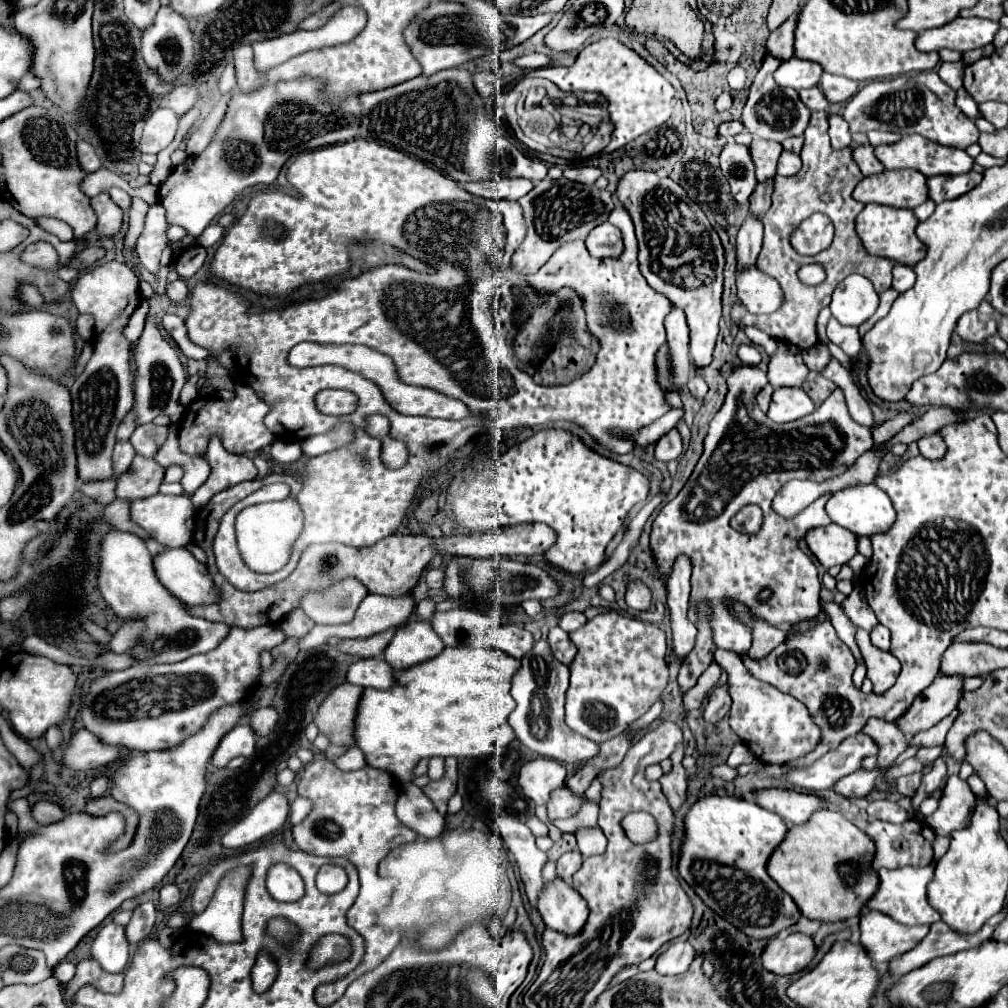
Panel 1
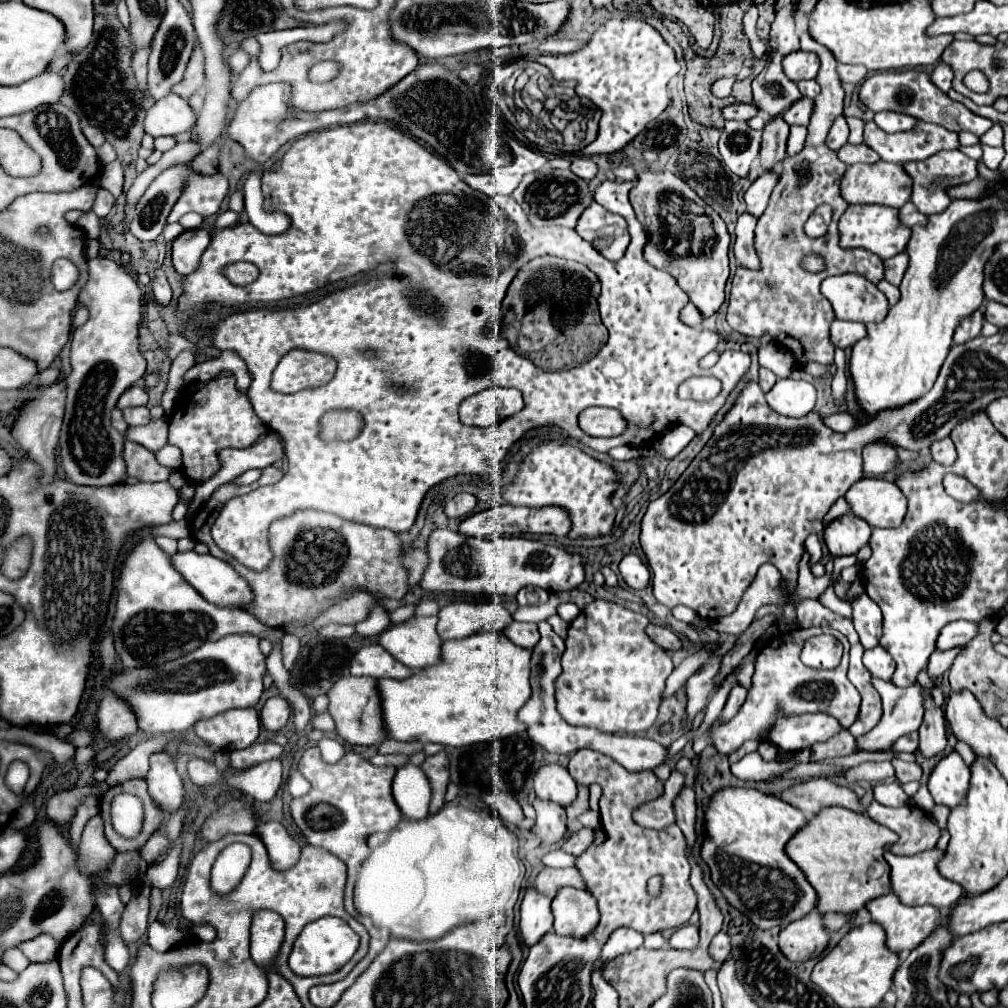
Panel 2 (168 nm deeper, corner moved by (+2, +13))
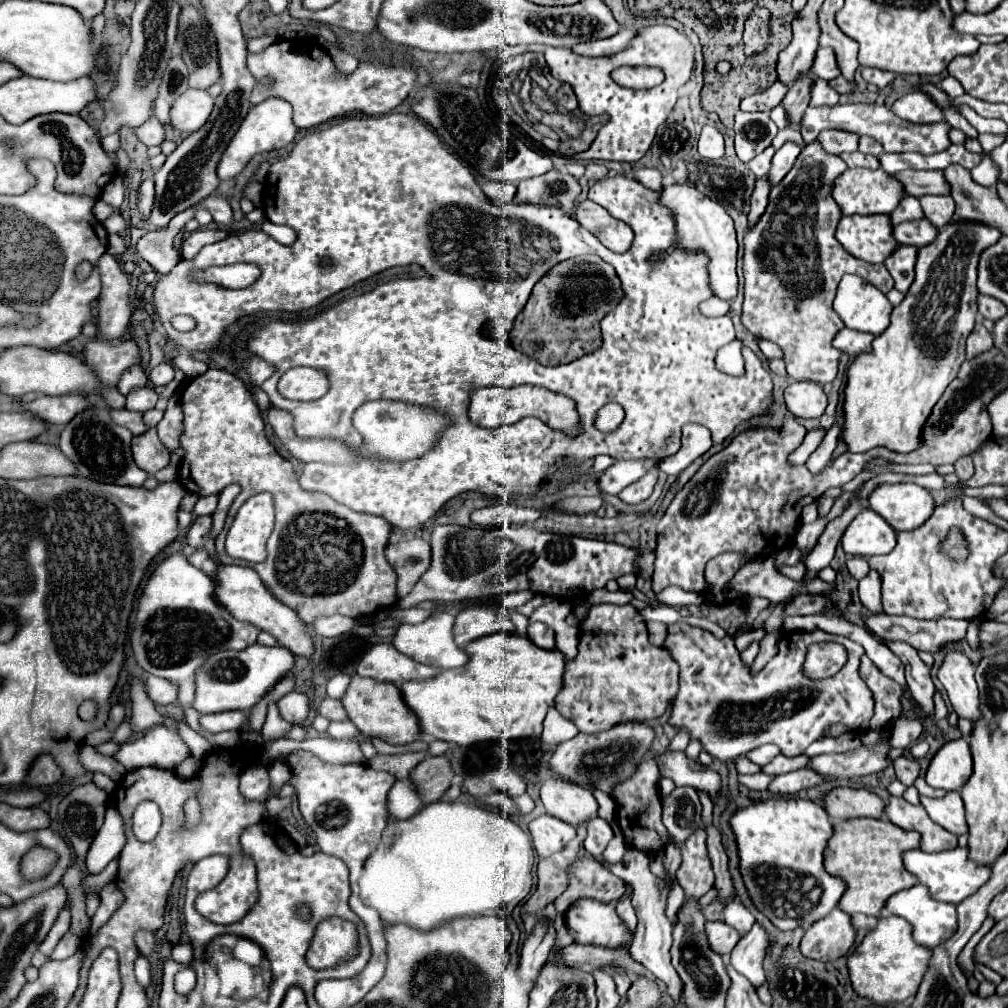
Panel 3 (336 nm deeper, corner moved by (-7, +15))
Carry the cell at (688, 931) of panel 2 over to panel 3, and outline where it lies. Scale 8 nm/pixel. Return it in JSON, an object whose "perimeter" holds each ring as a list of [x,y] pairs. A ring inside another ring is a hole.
{"perimeter":[[[722,920],[718,922],[708,922],[706,924],[706,932],[708,932],[708,940],[710,940],[710,948],[722,956],[730,954],[734,950],[734,946],[740,940],[740,932],[736,932],[734,928],[730,928],[728,924],[724,924]]]}

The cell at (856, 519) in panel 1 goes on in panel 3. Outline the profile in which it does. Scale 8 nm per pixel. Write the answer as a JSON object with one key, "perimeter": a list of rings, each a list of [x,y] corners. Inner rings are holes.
{"perimeter":[[[882,484],[870,496],[870,508],[896,532],[916,530],[936,508],[932,492],[918,484]]]}

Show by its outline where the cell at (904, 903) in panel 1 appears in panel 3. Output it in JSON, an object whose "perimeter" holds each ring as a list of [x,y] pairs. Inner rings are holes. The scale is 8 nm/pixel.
{"perimeter":[[[918,848],[908,850],[904,852],[904,866],[908,868],[908,872],[918,876],[922,884],[928,886],[932,898],[942,902],[952,902],[952,904],[960,904],[964,898],[974,894],[990,878],[990,872],[992,872],[992,868],[982,868],[982,864],[974,864],[968,858],[968,848],[952,848],[944,852],[934,852],[934,854],[922,852]]]}

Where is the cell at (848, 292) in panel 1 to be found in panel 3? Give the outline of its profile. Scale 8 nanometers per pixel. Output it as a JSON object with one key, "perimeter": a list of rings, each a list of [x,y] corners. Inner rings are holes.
{"perimeter":[[[846,274],[838,286],[834,310],[846,328],[878,336],[884,328],[888,328],[892,304],[878,288],[866,284],[866,280]]]}

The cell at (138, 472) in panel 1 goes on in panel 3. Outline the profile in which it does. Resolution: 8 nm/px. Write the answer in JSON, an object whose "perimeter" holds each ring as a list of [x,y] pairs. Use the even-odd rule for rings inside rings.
{"perimeter":[[[150,428],[142,436],[132,438],[132,456],[138,468],[142,468],[148,474],[156,474],[170,462],[170,452],[160,442],[156,428]]]}

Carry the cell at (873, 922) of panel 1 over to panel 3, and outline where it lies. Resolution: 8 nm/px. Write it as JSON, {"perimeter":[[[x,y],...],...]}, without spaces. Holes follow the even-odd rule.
{"perimeter":[[[916,884],[908,890],[902,890],[898,894],[894,894],[888,902],[886,902],[886,910],[890,914],[898,914],[904,920],[908,920],[914,926],[914,940],[922,946],[928,948],[936,948],[938,944],[946,942],[954,932],[956,932],[956,924],[958,924],[958,914],[956,914],[956,906],[948,904],[948,902],[938,902],[932,896],[928,896],[928,888],[924,884]]]}

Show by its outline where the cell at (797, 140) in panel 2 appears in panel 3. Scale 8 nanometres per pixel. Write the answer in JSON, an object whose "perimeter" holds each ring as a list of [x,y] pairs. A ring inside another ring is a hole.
{"perimeter":[[[836,104],[836,106],[822,106],[822,108],[808,108],[804,114],[804,130],[802,138],[806,144],[814,142],[814,138],[826,130],[826,128],[836,128],[836,130],[846,130],[858,136],[870,136],[878,140],[886,152],[918,152],[918,154],[936,154],[942,152],[950,146],[948,130],[950,126],[946,122],[938,124],[910,124],[906,120],[900,120],[894,116],[894,112],[886,106],[878,104]]]}

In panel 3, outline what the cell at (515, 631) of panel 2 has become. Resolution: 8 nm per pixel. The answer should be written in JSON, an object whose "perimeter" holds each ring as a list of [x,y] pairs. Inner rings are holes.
{"perimeter":[[[536,622],[536,624],[530,624],[530,626],[528,626],[528,638],[530,638],[538,648],[544,648],[544,650],[554,650],[554,648],[556,648],[554,630],[548,628],[548,626],[542,624],[542,622]]]}

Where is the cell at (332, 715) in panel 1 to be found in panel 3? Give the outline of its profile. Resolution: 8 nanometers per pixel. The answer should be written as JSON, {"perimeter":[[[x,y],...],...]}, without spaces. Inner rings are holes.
{"perimeter":[[[356,674],[342,698],[342,704],[344,704],[350,720],[368,738],[378,736],[390,744],[408,744],[408,742],[422,738],[422,730],[420,730],[420,722],[418,722],[416,714],[408,708],[408,704],[402,698],[402,692],[394,684],[368,680],[368,678],[362,678]]]}

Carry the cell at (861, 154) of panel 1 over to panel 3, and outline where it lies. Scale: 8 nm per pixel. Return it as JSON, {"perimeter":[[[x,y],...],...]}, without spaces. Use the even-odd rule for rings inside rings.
{"perimeter":[[[850,152],[850,154],[842,154],[840,156],[848,168],[870,168],[870,170],[878,170],[878,158],[870,156],[870,154],[862,154],[862,152]]]}

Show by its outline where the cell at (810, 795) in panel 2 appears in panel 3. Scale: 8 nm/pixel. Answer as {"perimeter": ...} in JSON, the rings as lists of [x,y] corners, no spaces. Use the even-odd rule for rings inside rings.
{"perimeter":[[[834,788],[826,796],[826,812],[832,820],[850,820],[850,818],[882,818],[886,802],[874,792],[862,788]]]}

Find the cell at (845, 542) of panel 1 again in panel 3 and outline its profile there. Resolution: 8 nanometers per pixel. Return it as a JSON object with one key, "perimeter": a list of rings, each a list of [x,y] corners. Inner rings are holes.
{"perimeter":[[[864,508],[846,528],[842,548],[852,556],[888,554],[896,546],[896,532],[874,510]]]}

